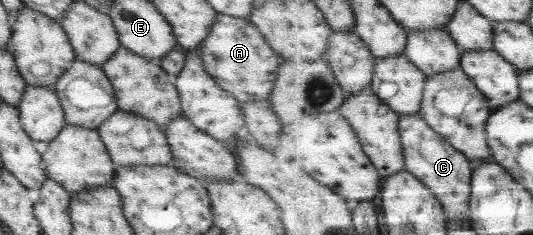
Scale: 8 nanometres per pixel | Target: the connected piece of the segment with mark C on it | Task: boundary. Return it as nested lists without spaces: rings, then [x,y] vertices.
[[[419,113],[402,115],[401,134],[405,147],[406,167],[420,179],[424,180],[437,198],[444,203],[449,219],[464,219],[471,211],[473,198],[474,165],[472,160],[454,144],[446,141]]]

